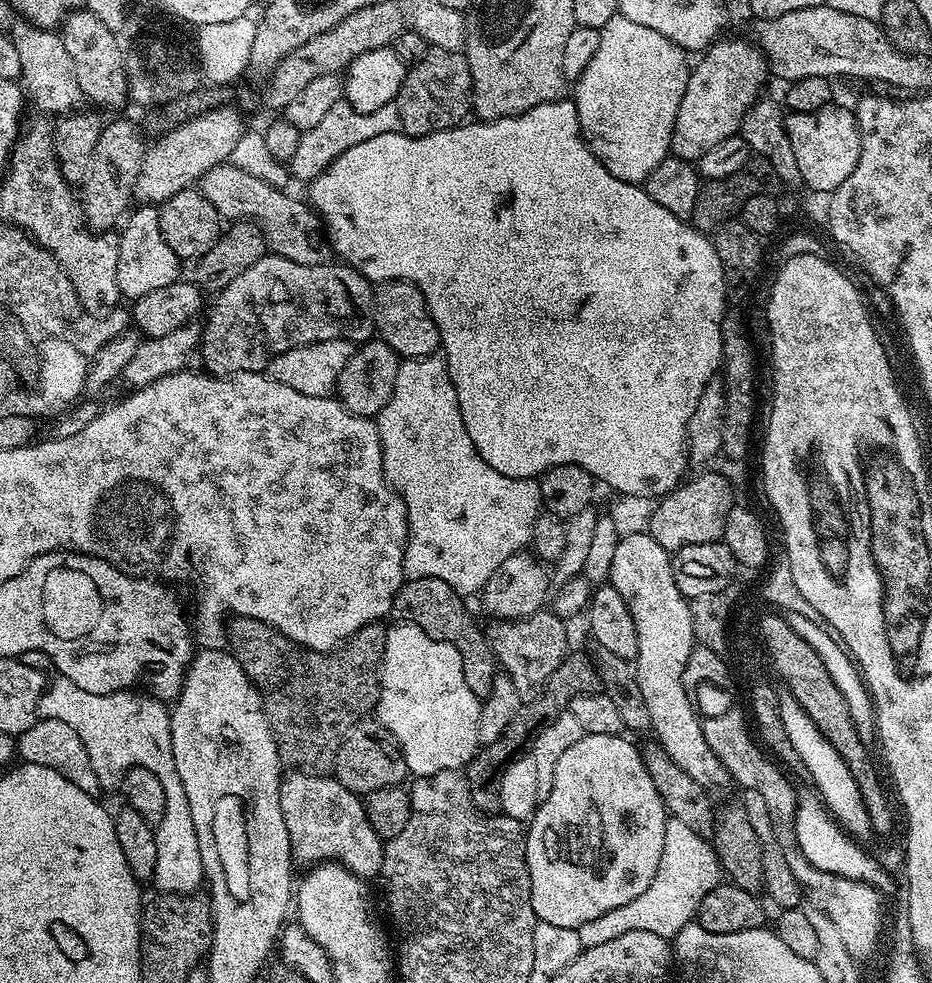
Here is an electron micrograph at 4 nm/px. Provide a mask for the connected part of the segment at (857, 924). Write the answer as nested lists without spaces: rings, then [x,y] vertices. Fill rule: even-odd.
[[[720,712],[717,716],[710,717],[709,720],[705,719],[703,725],[704,737],[710,750],[714,750],[714,754],[728,771],[729,777],[733,781],[737,780],[741,789],[758,790],[758,794],[762,794],[762,799],[766,801],[766,806],[770,810],[774,838],[794,878],[800,883],[801,889],[807,895],[809,892],[813,896],[812,900],[816,907],[824,911],[830,921],[834,922],[843,945],[846,946],[853,960],[863,962],[863,960],[870,959],[876,952],[876,943],[880,940],[880,901],[882,901],[880,892],[869,884],[863,884],[862,881],[816,869],[807,860],[806,855],[799,848],[798,838],[795,837],[797,789],[793,781],[762,751],[761,745],[757,743],[750,731],[750,724],[745,713],[743,716],[740,712]]]

